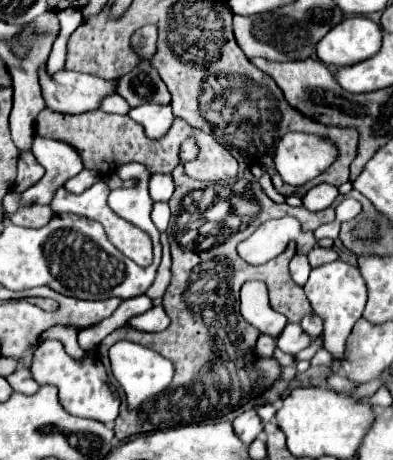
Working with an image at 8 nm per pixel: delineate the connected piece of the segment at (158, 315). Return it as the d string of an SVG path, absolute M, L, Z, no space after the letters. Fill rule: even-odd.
M152 307L150 311L132 317L130 325L138 331L164 331L170 325L170 317L166 315L164 307Z

